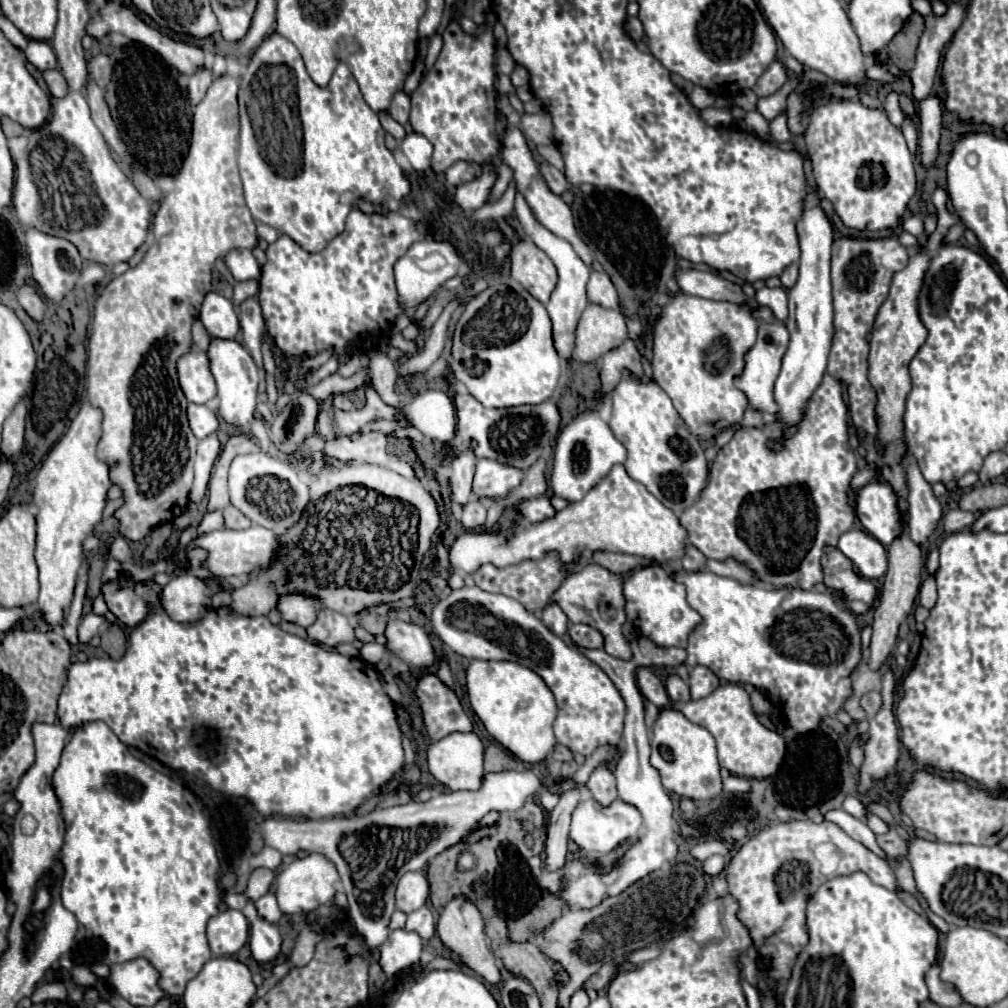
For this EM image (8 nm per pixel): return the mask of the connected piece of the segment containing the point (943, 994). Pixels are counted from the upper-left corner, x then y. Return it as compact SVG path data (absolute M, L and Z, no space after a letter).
M932 965L930 971L926 973L926 985L930 989L930 999L940 1005L940 1007L958 1007L962 1005L962 997L956 991L956 987L940 981L940 967Z

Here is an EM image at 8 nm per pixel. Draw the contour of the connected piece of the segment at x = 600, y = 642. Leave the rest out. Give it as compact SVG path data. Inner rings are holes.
M572 625L568 629L568 635L574 643L588 647L588 649L602 649L604 647L604 637L598 629L590 627L590 625Z

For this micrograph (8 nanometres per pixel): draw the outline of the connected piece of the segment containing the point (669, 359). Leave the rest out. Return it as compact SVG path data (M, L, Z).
M676 293L670 303L664 307L656 329L654 329L654 357L652 357L652 371L654 381L668 393L676 411L688 425L688 429L698 439L716 437L728 425L736 425L742 421L742 415L748 407L748 399L740 389L734 385L734 377L742 373L744 367L744 353L754 345L758 321L752 317L752 309L758 303L750 305L734 305L728 301L710 301L702 297L692 297L684 293Z

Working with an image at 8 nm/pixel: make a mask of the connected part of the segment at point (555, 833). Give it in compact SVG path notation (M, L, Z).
M578 789L562 793L560 803L552 811L548 819L548 839L546 839L546 857L542 861L546 871L558 871L564 867L564 859L568 855L568 829L570 829L570 815L580 801Z

